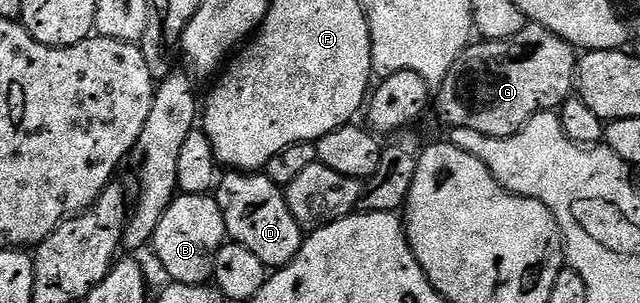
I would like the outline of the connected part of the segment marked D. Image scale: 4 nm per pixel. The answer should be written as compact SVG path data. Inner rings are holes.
M226 172L221 175L220 190L230 194L230 199L224 202L229 241L239 242L241 246L248 248L248 252L260 256L260 260L268 268L284 267L298 255L304 241L304 228L292 216L283 187L276 185L262 172Z

